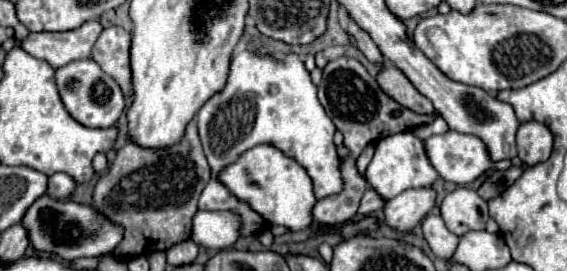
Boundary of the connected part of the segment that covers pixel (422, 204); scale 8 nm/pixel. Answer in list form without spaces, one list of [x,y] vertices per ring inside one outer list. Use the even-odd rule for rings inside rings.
[[[408,189],[384,205],[384,223],[396,231],[410,233],[434,207],[434,189]]]

